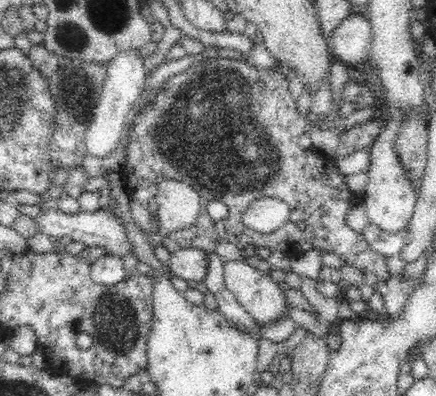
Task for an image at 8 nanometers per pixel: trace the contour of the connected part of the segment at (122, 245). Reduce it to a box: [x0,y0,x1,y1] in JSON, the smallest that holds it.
[35,206,134,258]

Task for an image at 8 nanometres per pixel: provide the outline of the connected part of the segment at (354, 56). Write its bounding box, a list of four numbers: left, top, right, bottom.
[328,13,371,68]

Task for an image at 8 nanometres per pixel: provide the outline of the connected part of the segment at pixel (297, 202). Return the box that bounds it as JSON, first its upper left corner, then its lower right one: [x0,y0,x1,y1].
[120,56,391,280]

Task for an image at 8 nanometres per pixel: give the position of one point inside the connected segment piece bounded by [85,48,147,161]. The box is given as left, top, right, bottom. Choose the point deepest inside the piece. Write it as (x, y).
(124, 83)

